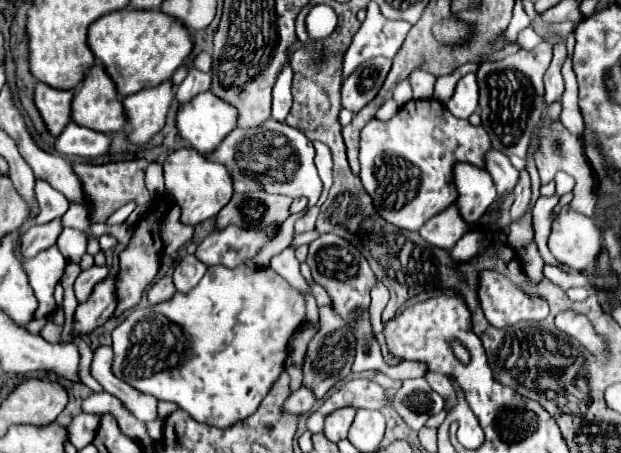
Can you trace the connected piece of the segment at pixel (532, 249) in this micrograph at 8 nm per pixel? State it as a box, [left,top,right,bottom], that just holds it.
[523,242,543,284]

